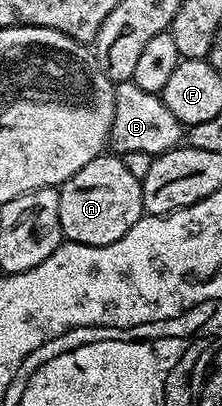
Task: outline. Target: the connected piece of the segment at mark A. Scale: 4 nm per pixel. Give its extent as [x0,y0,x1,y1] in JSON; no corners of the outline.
[58,155,145,245]

